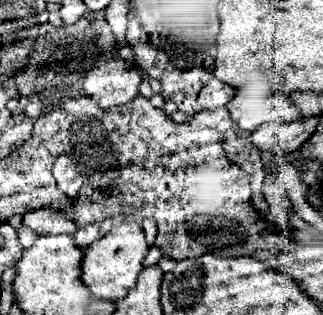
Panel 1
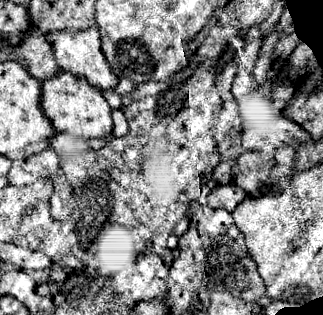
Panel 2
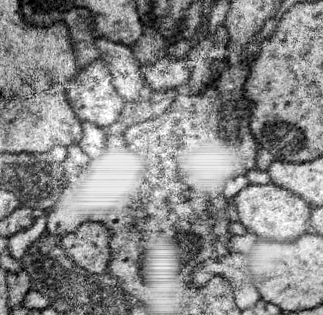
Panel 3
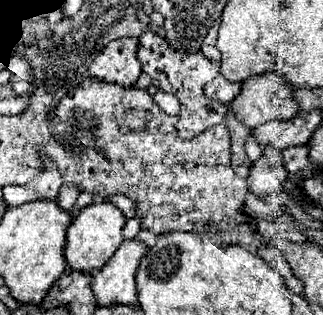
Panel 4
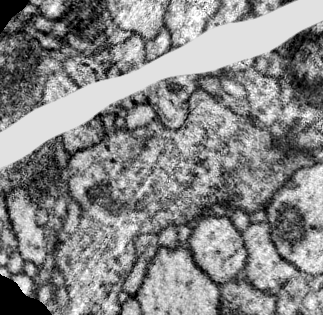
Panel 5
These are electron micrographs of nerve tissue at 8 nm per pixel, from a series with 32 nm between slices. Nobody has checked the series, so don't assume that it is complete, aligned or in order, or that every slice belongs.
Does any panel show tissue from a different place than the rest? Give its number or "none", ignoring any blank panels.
none

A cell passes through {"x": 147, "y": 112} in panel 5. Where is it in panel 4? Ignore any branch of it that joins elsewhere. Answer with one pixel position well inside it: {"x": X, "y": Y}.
{"x": 167, "y": 102}

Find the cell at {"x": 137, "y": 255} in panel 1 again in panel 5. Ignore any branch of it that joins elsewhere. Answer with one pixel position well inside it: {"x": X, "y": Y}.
{"x": 215, "y": 242}

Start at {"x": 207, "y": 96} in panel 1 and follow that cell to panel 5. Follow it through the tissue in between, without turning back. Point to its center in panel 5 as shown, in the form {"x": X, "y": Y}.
{"x": 160, "y": 45}

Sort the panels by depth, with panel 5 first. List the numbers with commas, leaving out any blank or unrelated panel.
5, 4, 3, 2, 1

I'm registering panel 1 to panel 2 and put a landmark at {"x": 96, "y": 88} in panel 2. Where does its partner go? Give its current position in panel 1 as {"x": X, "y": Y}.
{"x": 142, "y": 269}

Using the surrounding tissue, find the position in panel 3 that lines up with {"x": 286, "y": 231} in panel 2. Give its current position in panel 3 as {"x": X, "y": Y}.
{"x": 35, "y": 108}

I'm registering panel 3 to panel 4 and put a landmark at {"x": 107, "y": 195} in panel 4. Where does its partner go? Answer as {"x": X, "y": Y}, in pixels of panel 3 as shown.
{"x": 226, "y": 205}

